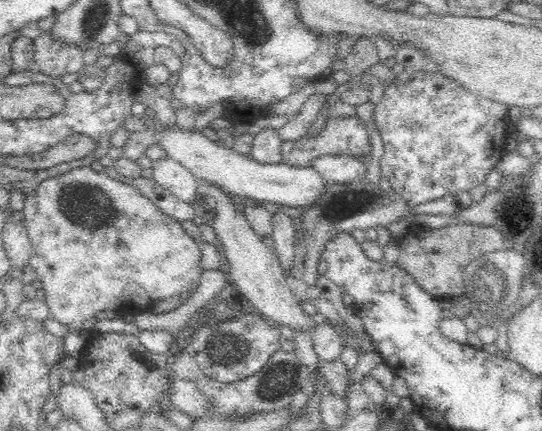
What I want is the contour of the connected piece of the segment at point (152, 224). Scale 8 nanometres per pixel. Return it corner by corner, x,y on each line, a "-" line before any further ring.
79,167
45,180
39,184
33,194
29,194
24,198
23,222
28,233
31,245
32,256
30,265
37,273
37,279
42,283
43,291
45,291
45,301
49,307
51,318
57,320
61,325
66,326
70,331
78,330
88,319
92,319
95,313
99,311
114,310
116,313
124,313
130,311
133,315
141,315
152,311
153,306
159,301
177,297
186,302
195,292
197,286
202,280
203,272
206,270
201,265
203,252
201,249
201,239
191,236
181,222
165,215
150,199
147,199
136,187
126,184
121,178
106,177
103,173
96,173
89,167

